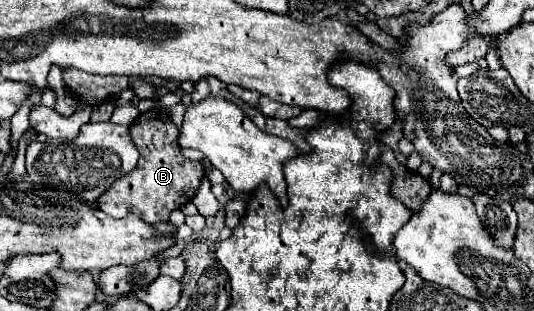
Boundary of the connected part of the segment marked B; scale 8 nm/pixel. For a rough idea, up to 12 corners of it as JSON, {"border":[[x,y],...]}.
{"border":[[163,108],[131,124],[141,158],[97,200],[113,218],[165,222],[193,200],[201,162]]}

